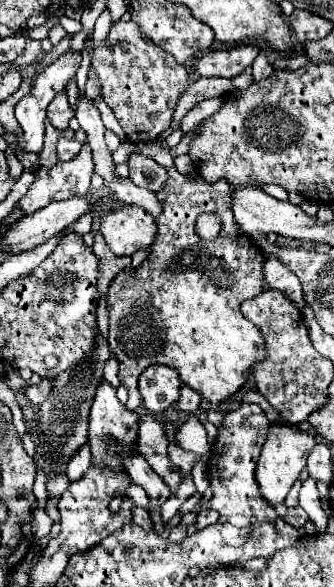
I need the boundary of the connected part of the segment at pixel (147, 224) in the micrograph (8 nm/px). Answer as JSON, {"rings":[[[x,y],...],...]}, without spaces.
{"rings":[[[121,205],[101,217],[101,235],[115,255],[133,255],[137,249],[149,247],[155,233],[153,217],[141,207]]]}

